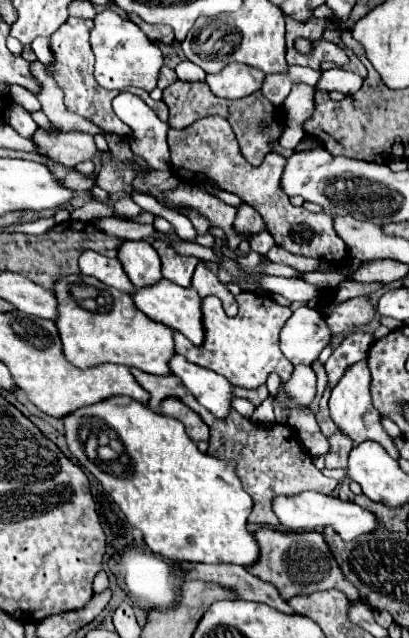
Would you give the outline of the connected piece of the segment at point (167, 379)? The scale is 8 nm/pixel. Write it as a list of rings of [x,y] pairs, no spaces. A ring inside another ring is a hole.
[[[130,370],[130,372],[136,378],[136,382],[144,390],[150,392],[152,400],[148,406],[154,412],[160,412],[160,402],[164,398],[182,400],[210,428],[208,454],[216,456],[220,460],[236,460],[236,464],[238,464],[236,472],[242,480],[244,490],[252,496],[252,502],[254,502],[254,508],[252,508],[252,514],[248,516],[248,522],[278,526],[278,520],[276,520],[274,512],[270,510],[270,500],[274,494],[296,494],[296,492],[304,492],[304,490],[318,490],[318,492],[330,496],[334,492],[334,488],[338,486],[338,480],[326,478],[320,470],[316,470],[316,466],[312,464],[312,456],[308,456],[302,450],[298,438],[296,440],[294,438],[282,438],[282,424],[274,424],[274,426],[266,428],[264,432],[254,432],[254,436],[250,436],[250,432],[242,432],[242,428],[234,428],[234,420],[238,420],[236,410],[232,410],[226,420],[218,420],[218,418],[210,416],[210,412],[206,412],[194,400],[194,396],[190,396],[190,392],[186,392],[186,386],[182,384],[182,380],[178,376],[150,376],[150,374],[144,374],[138,370]]]

